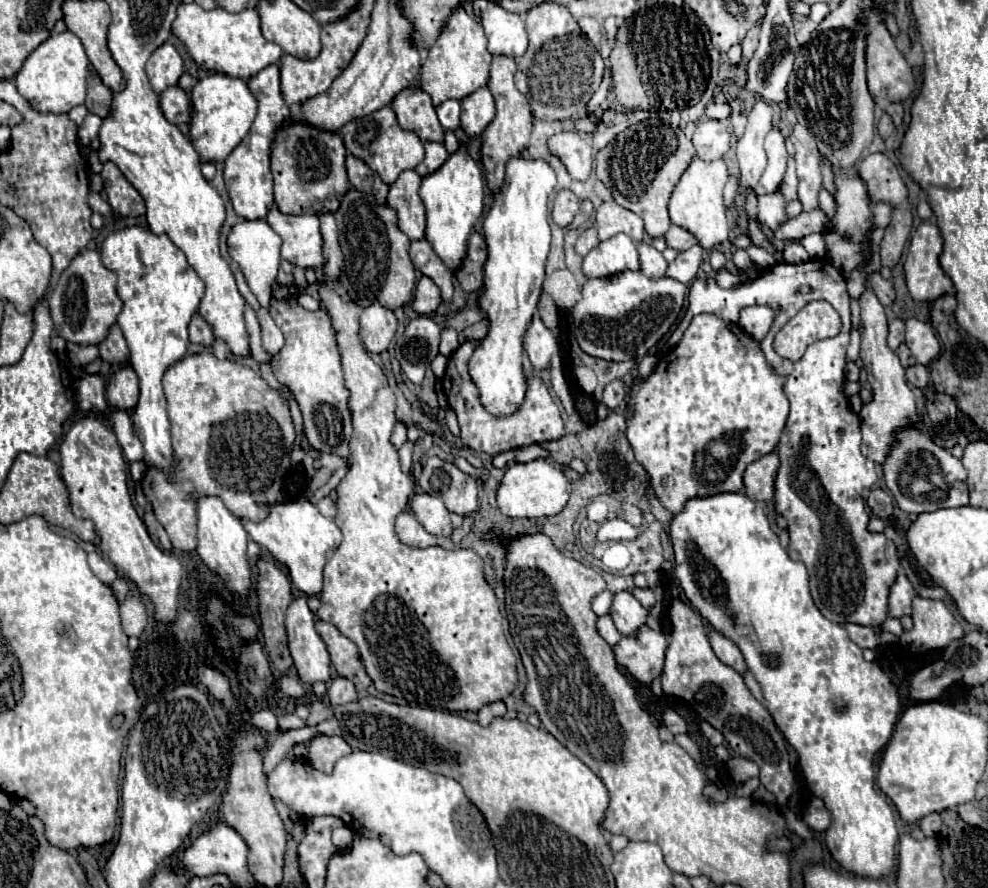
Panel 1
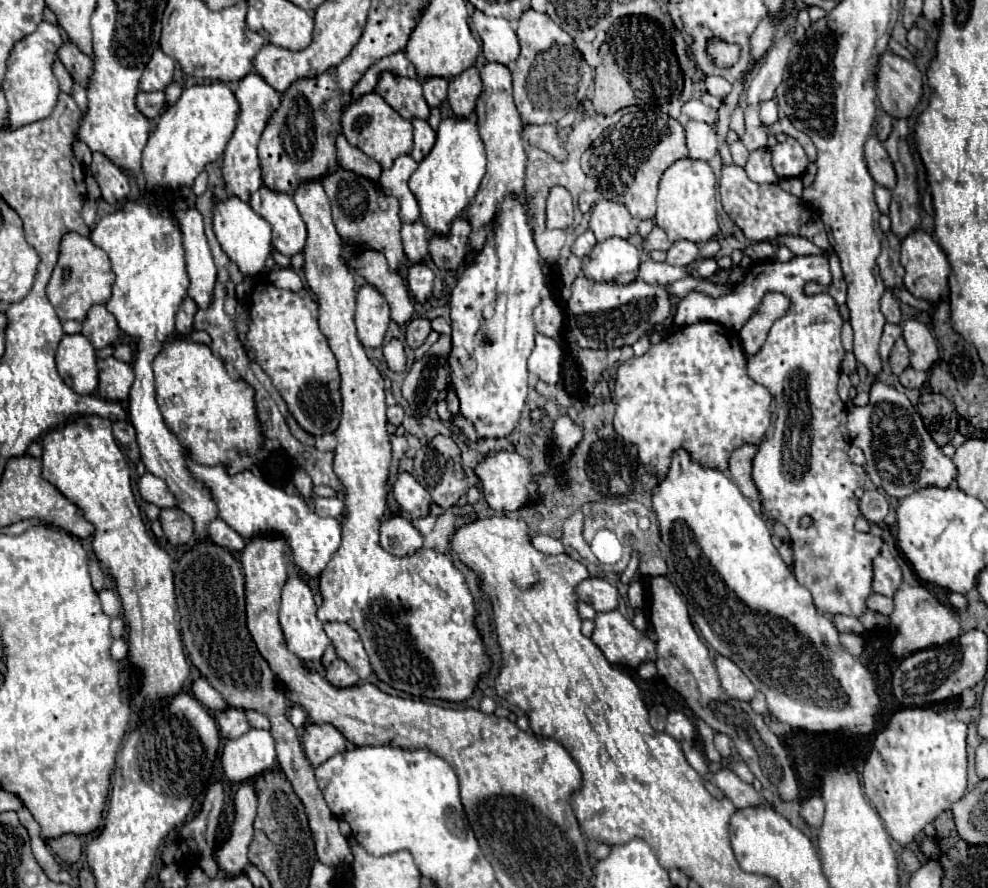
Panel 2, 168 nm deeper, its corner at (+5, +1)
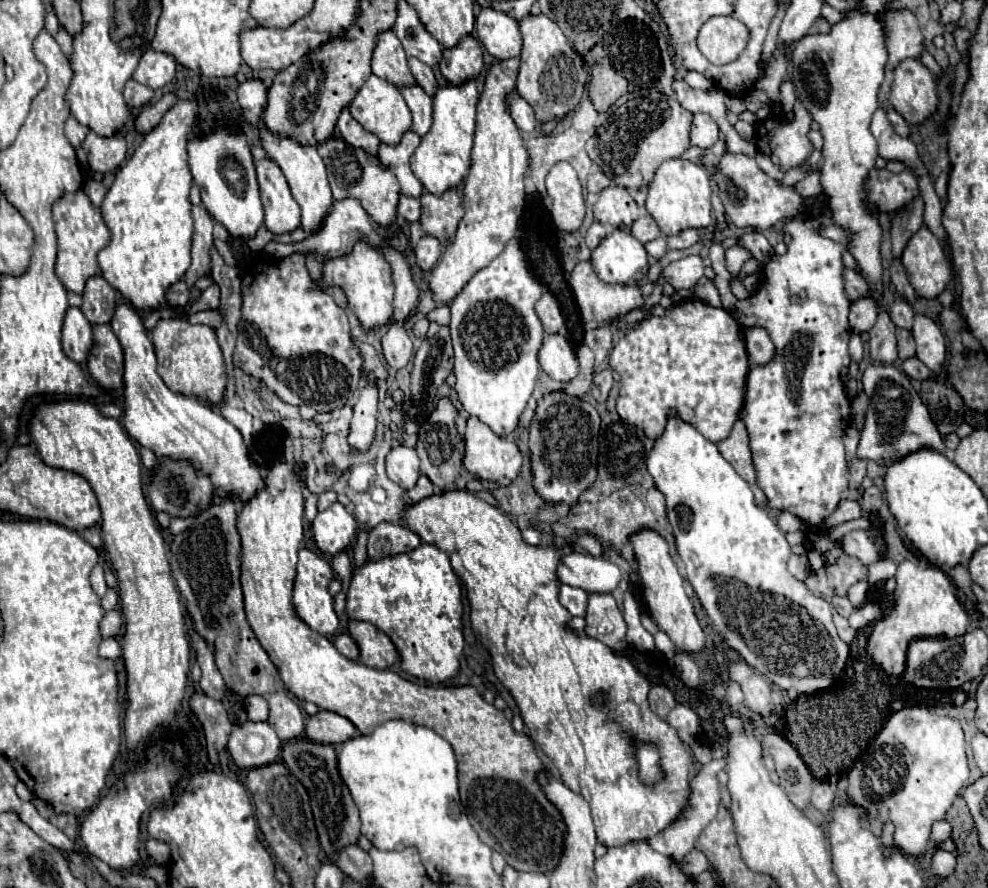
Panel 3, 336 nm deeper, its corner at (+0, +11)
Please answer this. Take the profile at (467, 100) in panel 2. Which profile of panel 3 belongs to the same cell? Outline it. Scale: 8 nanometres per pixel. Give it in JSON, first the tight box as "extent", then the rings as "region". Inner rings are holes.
{"extent":[439,34,483,84],"region":[[[467,34],[463,40],[459,40],[457,46],[445,48],[439,70],[451,84],[463,84],[465,80],[477,78],[483,70],[483,56],[477,38]]]}

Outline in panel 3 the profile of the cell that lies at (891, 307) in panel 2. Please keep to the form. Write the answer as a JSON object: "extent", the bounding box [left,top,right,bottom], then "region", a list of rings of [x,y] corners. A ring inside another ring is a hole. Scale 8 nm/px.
{"extent":[889,298,915,330],"region":[[[899,298],[899,300],[895,300],[895,304],[891,306],[889,316],[891,316],[891,320],[893,320],[895,326],[911,330],[911,324],[913,324],[913,316],[915,316],[915,312],[913,312],[913,308],[911,308],[903,298]]]}

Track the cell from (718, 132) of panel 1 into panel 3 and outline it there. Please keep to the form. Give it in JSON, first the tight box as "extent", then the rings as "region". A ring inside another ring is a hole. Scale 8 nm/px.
{"extent":[691,114,719,148],"region":[[[695,114],[691,126],[691,144],[699,148],[711,148],[719,138],[719,126],[709,114]]]}

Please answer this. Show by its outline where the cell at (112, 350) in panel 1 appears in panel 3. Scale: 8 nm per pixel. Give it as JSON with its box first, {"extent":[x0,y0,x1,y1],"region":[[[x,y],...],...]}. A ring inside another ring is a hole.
{"extent":[83,276,115,324],"region":[[[91,276],[83,290],[83,314],[91,324],[109,324],[115,312],[115,290],[103,276]]]}

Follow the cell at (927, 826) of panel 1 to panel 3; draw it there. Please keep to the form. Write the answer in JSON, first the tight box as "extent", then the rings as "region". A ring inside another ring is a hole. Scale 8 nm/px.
{"extent":[931,820,951,844],"region":[[[941,820],[941,822],[935,822],[935,824],[933,824],[931,838],[935,840],[935,844],[941,844],[941,842],[945,842],[947,838],[951,838],[951,826],[949,826],[945,820]]]}

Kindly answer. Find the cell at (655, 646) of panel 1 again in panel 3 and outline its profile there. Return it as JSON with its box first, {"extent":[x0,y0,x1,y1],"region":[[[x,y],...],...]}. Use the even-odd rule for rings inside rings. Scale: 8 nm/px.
{"extent":[585,594,627,650],"region":[[[591,594],[587,600],[585,634],[607,644],[611,650],[623,650],[627,624],[611,594]]]}

